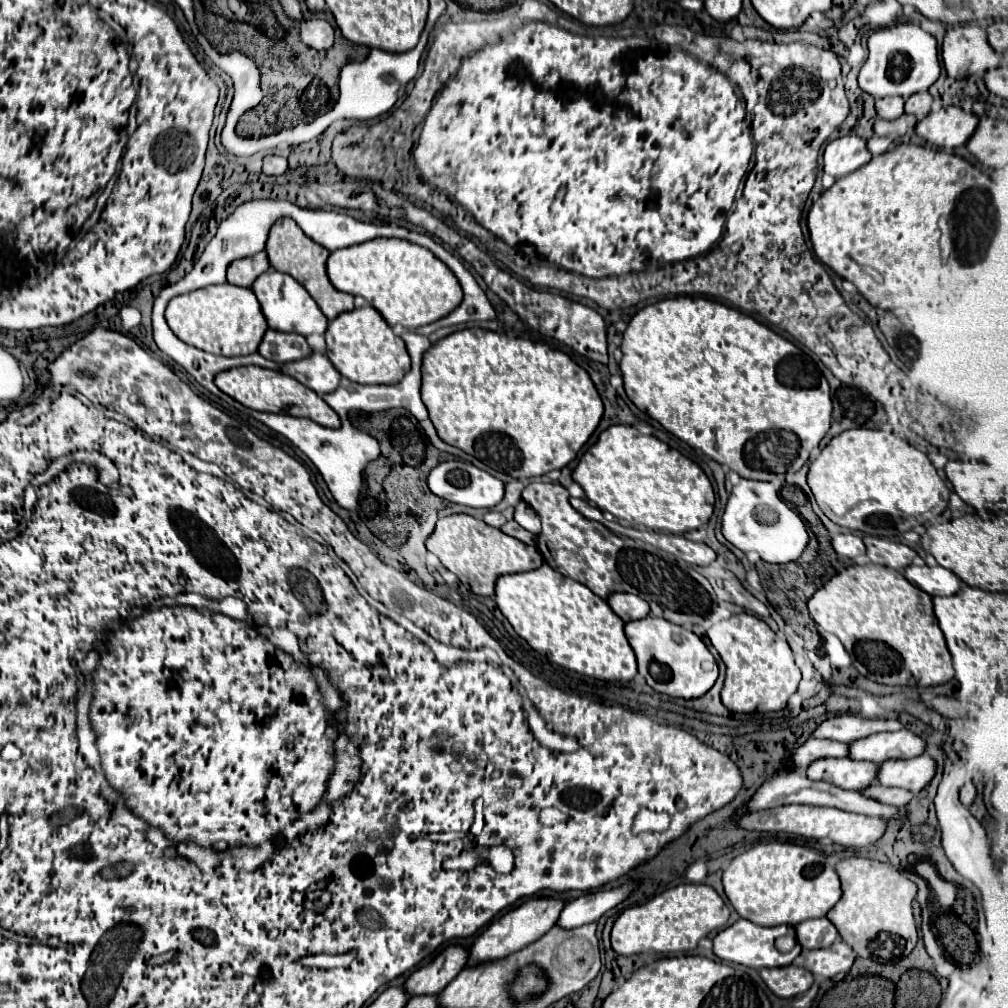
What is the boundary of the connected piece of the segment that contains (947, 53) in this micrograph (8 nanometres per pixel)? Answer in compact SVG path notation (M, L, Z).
M956 25L944 35L942 61L948 77L962 79L996 67L1000 55L988 45L984 29L978 25Z

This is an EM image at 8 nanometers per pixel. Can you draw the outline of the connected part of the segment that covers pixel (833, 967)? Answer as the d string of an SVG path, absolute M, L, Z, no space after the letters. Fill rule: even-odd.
M836 939L830 947L808 951L804 957L804 967L812 975L832 979L836 973L848 973L854 959L854 951L842 939Z

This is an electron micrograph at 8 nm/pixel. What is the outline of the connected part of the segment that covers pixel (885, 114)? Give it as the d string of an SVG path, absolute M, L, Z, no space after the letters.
M902 97L876 99L876 113L882 119L896 119L904 113L904 99Z

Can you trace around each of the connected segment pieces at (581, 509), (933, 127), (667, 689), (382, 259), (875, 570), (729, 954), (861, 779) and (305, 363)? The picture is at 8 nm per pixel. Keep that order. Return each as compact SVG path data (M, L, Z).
M570 499L570 503L572 503L572 507L578 511L578 513L582 513L586 519L592 519L592 521L604 521L604 515L602 515L602 511L598 509L598 507L592 507L588 501L584 501L584 499Z
M942 107L940 111L930 111L922 121L916 123L916 133L926 139L922 146L928 146L930 148L940 149L947 153L952 153L956 147L964 145L968 141L968 135L974 133L974 127L976 127L976 115L974 113L964 113L960 107Z
M648 615L640 621L630 621L626 625L626 637L638 659L638 673L658 693L682 699L696 699L710 691L710 687L718 679L718 665L708 647L698 635L680 625Z
M374 239L358 247L330 253L326 263L330 283L344 293L362 295L388 325L400 323L406 329L428 325L454 311L462 301L456 277L432 253L400 239Z
M852 565L808 601L814 621L834 633L856 659L856 669L882 685L934 687L954 677L952 657L936 623L932 597L884 565Z
M738 919L734 925L722 929L716 937L714 937L714 953L716 957L720 957L722 961L732 961L732 963L740 963L746 967L754 967L754 969L762 969L762 967L780 967L780 965L790 965L794 961L794 957L800 953L800 945L796 945L792 951L788 953L780 953L774 947L774 941L782 935L794 935L794 927L790 925L776 925L776 927L760 927L760 925L752 925L746 919Z
M850 757L842 759L818 759L806 771L812 781L834 783L836 787L862 791L870 787L878 777L878 765L870 761L856 761Z
M312 351L304 359L284 363L280 367L280 371L294 377L302 385L310 387L318 395L334 391L340 383L340 373L334 369L334 365L328 361L328 357L322 355L320 351Z

